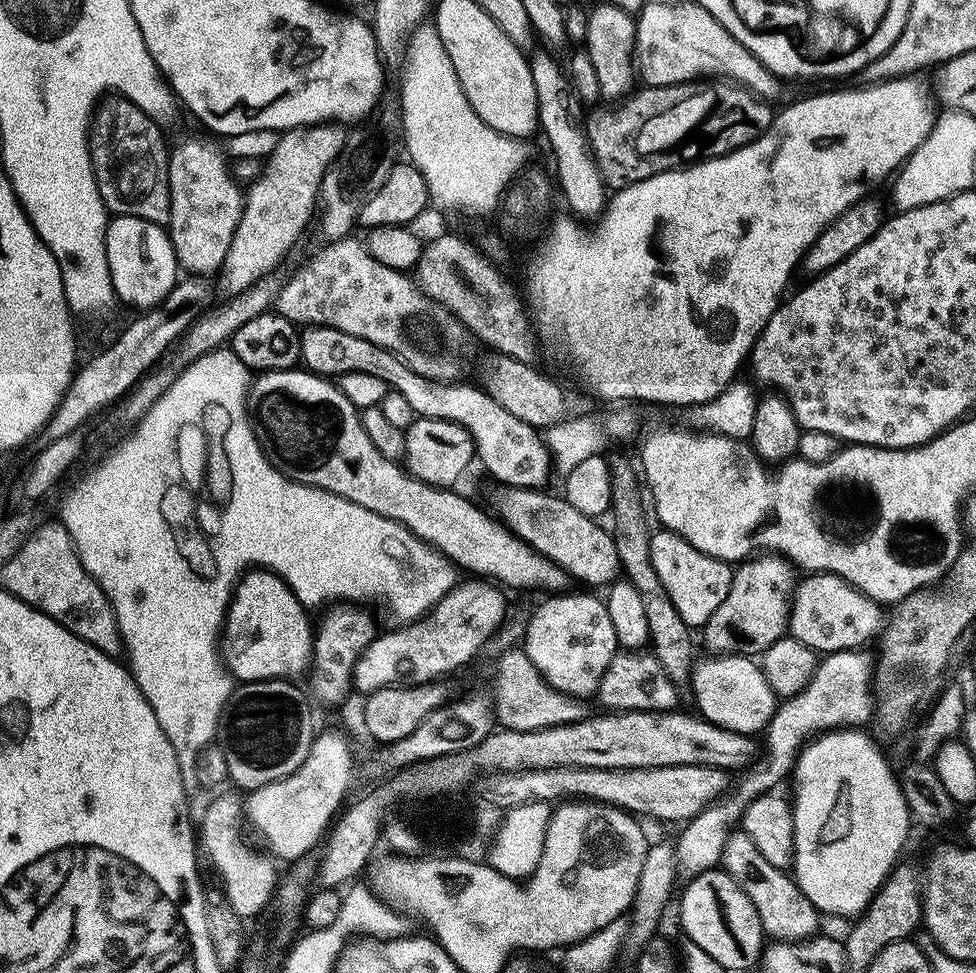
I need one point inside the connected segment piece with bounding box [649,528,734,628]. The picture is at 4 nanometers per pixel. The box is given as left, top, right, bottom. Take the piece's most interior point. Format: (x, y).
(695, 583)

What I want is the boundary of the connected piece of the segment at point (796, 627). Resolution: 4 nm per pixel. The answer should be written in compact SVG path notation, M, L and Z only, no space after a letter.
M818 572L803 577L793 587L788 609L787 635L793 640L809 645L817 654L840 652L844 649L860 650L867 640L875 641L881 629L886 623L886 612L876 601L871 600L866 594L859 592L853 584L847 584L842 578L838 578L829 572Z

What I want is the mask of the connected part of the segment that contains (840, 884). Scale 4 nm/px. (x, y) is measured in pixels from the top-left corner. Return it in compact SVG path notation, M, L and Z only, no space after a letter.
M831 730L817 735L804 744L799 749L799 755L792 767L790 783L792 782L792 794L790 793L790 803L793 814L793 856L790 865L791 875L794 877L797 886L806 894L813 906L822 914L828 912L832 916L849 916L855 918L864 911L864 907L872 901L872 896L879 890L880 885L888 878L897 863L900 851L904 848L904 843L908 840L908 824L910 817L908 814L908 803L904 797L904 791L900 789L900 782L897 773L892 773L892 768L888 765L886 757L880 753L880 748L867 736L864 730Z

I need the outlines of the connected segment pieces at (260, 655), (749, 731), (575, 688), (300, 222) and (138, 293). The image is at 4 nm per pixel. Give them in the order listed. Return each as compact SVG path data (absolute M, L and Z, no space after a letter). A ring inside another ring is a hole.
M253 568L241 576L228 601L228 612L224 615L224 627L218 641L222 663L237 681L278 680L300 678L309 671L312 663L313 621L308 621L309 613L300 599L288 589L288 583L275 572Z
M704 654L692 666L690 691L696 695L699 715L719 728L731 732L741 732L744 736L763 733L774 715L778 705L778 697L766 682L764 669L751 656L734 656L731 654Z
M552 594L544 598L544 601L533 610L528 625L526 623L523 625L522 647L544 681L554 686L554 690L577 698L595 697L602 682L602 674L606 674L610 662L618 651L614 622L610 622L608 605L601 597L599 600L596 596L572 595Z
M325 122L323 124L305 124L303 128L287 129L287 131L285 131L283 135L281 135L278 146L274 146L274 150L263 161L262 167L264 167L264 169L261 170L260 177L258 177L257 180L249 186L249 188L246 188L244 209L242 210L242 214L240 215L240 221L238 222L238 226L236 227L234 238L232 239L232 241L230 242L230 246L226 250L226 258L224 259L222 275L219 277L219 279L221 278L220 288L222 291L225 292L223 294L225 297L231 298L233 296L241 296L241 294L243 294L246 289L253 288L255 284L262 279L262 277L273 275L273 273L277 271L276 267L278 267L279 264L282 263L283 260L291 254L292 247L294 247L295 244L298 243L300 240L300 235L302 235L303 232L307 230L307 228L309 231L310 225L313 223L314 217L317 215L318 212L320 187L322 186L324 175L326 174L328 167L333 164L338 158L338 154L341 152L341 150L344 149L346 132L345 129L342 130L339 128L339 126L341 127L341 125L336 122Z
M113 215L103 238L112 288L117 297L133 304L136 310L151 310L162 303L178 279L176 251L167 231L161 225L142 218Z

